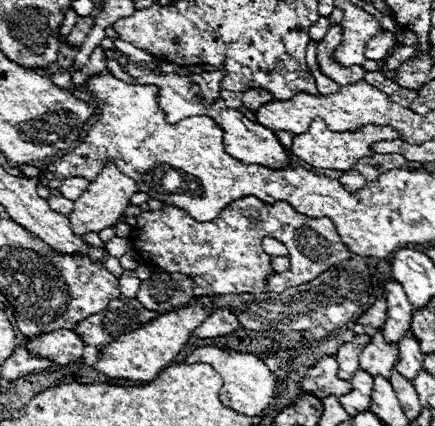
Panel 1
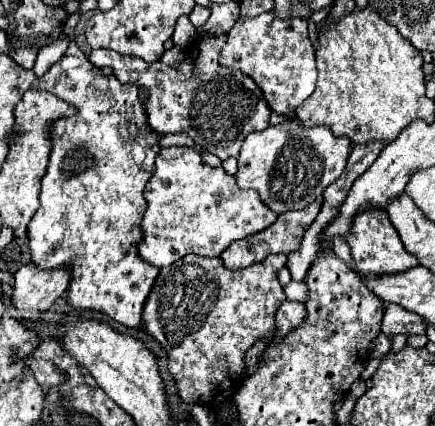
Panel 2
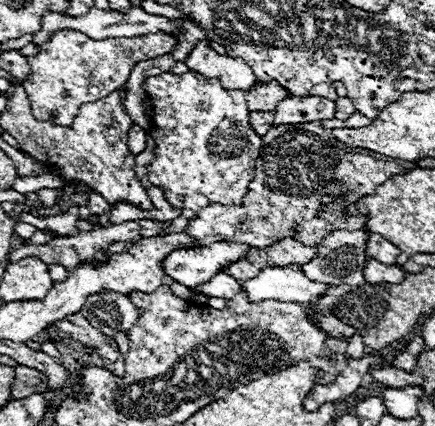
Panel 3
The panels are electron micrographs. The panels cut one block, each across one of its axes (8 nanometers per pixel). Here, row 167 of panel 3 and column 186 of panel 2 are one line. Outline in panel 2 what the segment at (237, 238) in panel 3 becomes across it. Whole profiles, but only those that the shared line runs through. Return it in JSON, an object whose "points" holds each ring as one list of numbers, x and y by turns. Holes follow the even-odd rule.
{"points":[[188,254,178,262,160,270,146,300,142,320,144,328,164,346,170,358,170,372,178,382,180,396,186,402,220,406,234,398,234,392,244,382,244,352,262,338,270,338,274,332,274,314,286,300,284,290,276,278,276,270,286,266,286,254,270,254,258,264,250,264,240,270,224,266,222,258,204,258]]}

